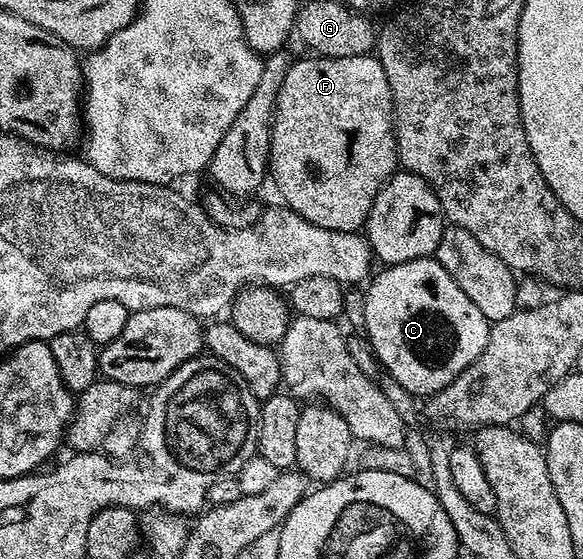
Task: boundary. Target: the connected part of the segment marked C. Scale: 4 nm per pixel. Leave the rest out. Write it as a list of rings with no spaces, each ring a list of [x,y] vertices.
[[[430,256],[380,267],[370,277],[363,292],[361,328],[373,346],[382,371],[386,375],[388,372],[405,391],[420,398],[432,396],[434,392],[449,386],[453,378],[465,370],[465,366],[479,357],[489,342],[491,326],[492,321],[487,320],[481,310],[477,310],[469,294],[465,294],[465,290],[461,290],[461,286],[449,278],[449,270],[445,270],[445,266]]]

